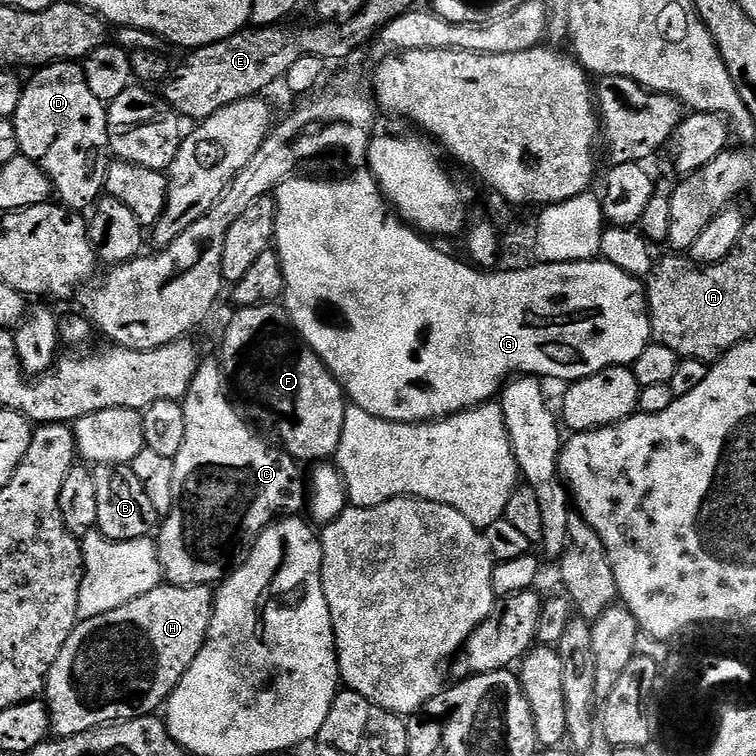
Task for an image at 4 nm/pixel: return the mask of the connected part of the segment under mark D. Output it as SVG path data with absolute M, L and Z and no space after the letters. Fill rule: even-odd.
M61 60L59 64L45 64L26 80L22 98L14 117L20 155L34 161L52 180L59 203L73 210L91 209L105 195L104 183L110 163L108 147L108 110L90 91L86 74L79 63Z

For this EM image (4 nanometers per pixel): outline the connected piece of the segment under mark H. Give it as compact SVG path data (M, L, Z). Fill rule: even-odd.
M164 582L160 587L150 590L150 594L142 594L142 598L126 602L126 606L118 606L118 610L98 614L98 618L80 620L70 638L66 638L66 646L62 646L46 677L46 703L53 733L60 738L77 736L91 728L103 728L159 713L167 705L182 674L186 674L208 641L215 607L216 593L209 585L180 588Z

